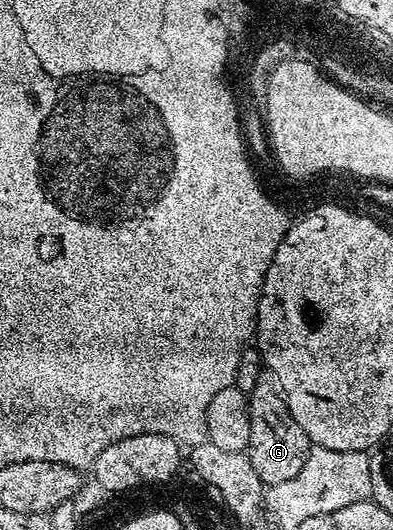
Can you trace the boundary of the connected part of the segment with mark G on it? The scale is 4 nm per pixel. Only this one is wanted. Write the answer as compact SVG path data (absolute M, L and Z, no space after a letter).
M262 371L252 392L247 393L247 398L250 410L250 442L246 451L254 474L264 486L294 478L306 462L310 441L306 430L302 430L302 426L294 422L294 414L290 414L278 378L274 378L272 372Z

